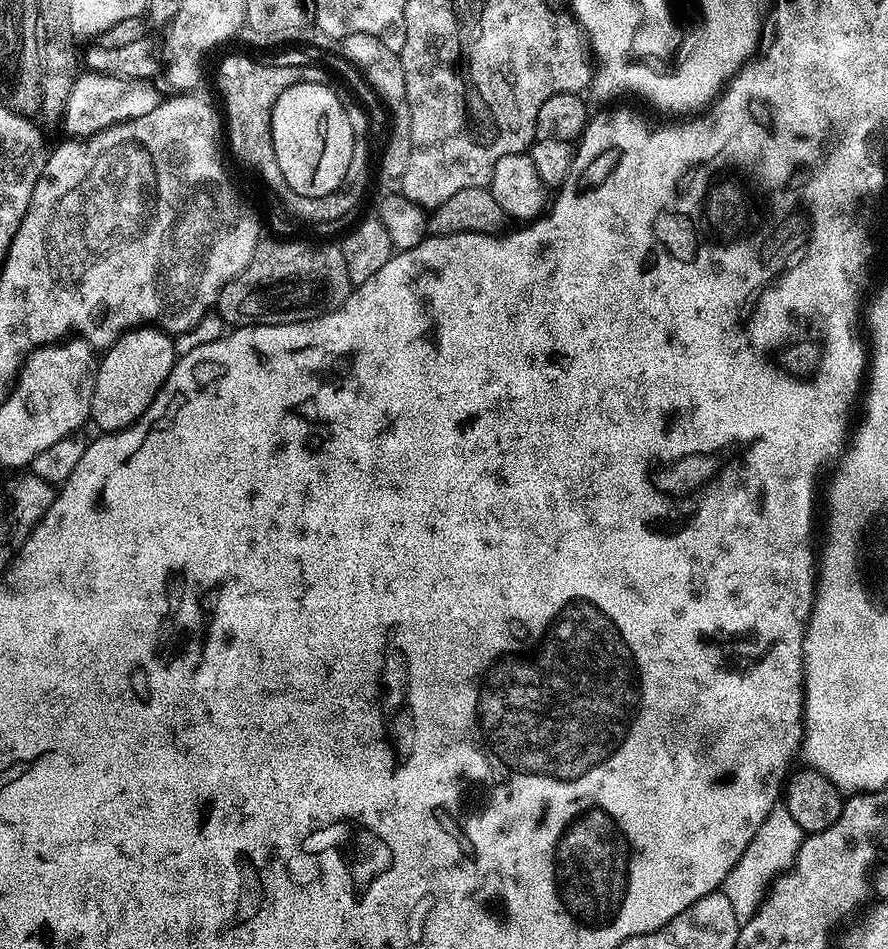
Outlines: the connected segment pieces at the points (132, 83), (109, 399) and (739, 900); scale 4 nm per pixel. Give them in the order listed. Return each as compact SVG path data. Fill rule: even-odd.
M81 73L71 88L70 98L64 107L62 125L67 137L86 140L106 129L148 114L159 104L153 88L147 81L110 78L100 73Z
M131 328L99 357L90 420L100 427L101 433L129 428L152 405L178 359L178 351L172 345L172 340L173 337L162 328Z
M777 804L772 808L766 821L758 828L757 834L747 844L742 858L731 868L730 874L720 887L724 896L728 898L737 921L744 923L756 912L767 886L781 872L787 871L796 860L803 837L801 827L791 817L787 807Z

